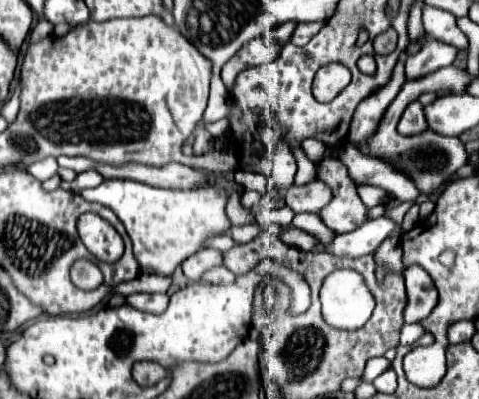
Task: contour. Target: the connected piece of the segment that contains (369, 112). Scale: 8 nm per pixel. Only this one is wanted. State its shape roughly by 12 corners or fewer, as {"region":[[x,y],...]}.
{"region":[[397,62],[385,86],[361,100],[347,140],[367,142],[405,82]]}

